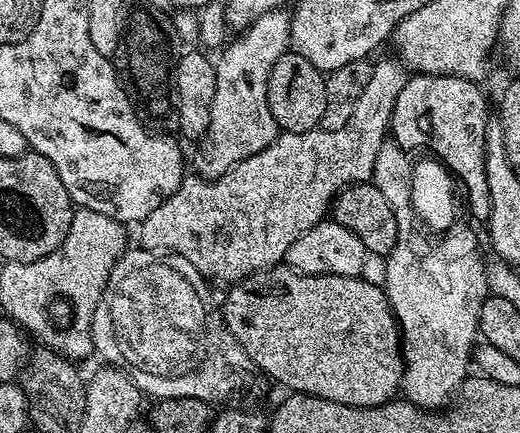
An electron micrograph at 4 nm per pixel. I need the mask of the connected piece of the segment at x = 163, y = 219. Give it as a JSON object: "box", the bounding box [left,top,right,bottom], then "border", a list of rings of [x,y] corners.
{"box":[137,59,407,286],"border":[[[397,59],[377,61],[368,86],[364,86],[364,94],[360,94],[360,102],[356,102],[356,110],[352,110],[352,118],[348,118],[340,130],[283,131],[267,148],[260,150],[260,154],[244,158],[244,162],[220,178],[206,180],[197,174],[187,175],[181,186],[137,225],[142,235],[141,247],[158,254],[188,258],[202,276],[211,281],[223,280],[226,286],[237,284],[253,272],[279,267],[285,261],[292,242],[296,242],[304,230],[312,230],[312,226],[327,219],[335,196],[346,185],[360,184],[373,177],[376,154],[385,143],[394,103],[396,98],[400,98],[400,90],[404,90],[407,79],[407,69]]]}

